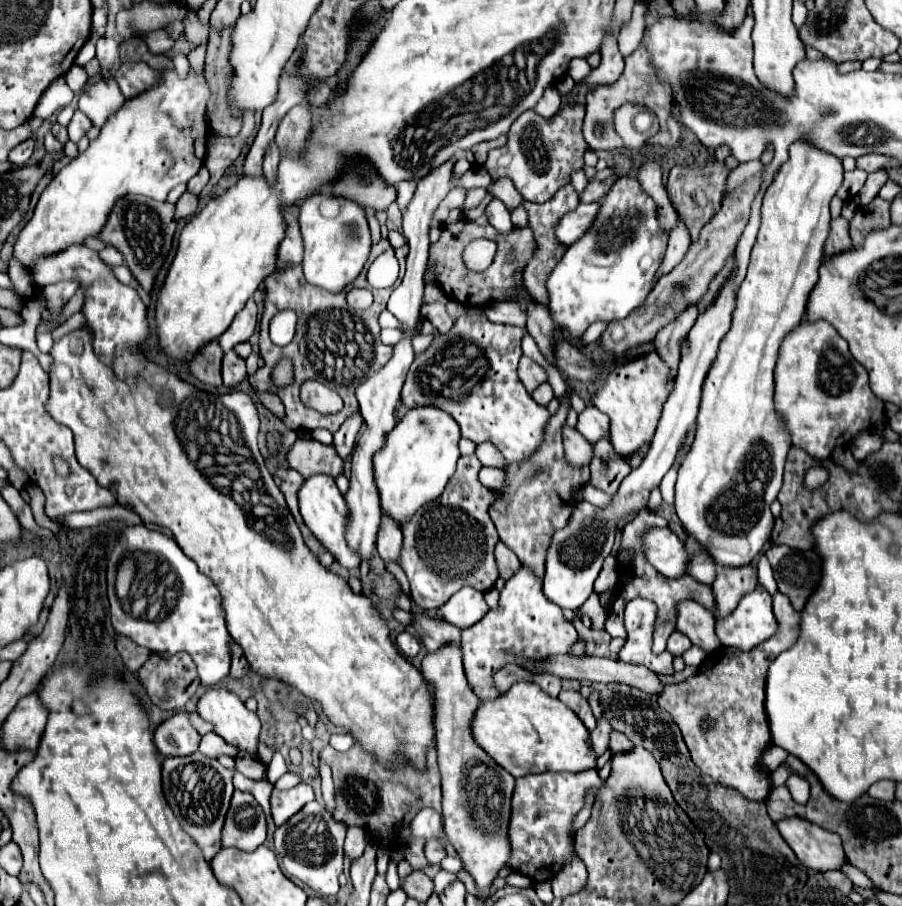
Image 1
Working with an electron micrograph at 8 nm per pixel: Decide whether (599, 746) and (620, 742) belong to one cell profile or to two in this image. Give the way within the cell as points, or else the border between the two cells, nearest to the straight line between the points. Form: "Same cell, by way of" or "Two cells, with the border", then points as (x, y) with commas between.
Two cells, with the border (609, 749), (610, 732), (612, 731), (612, 729)

